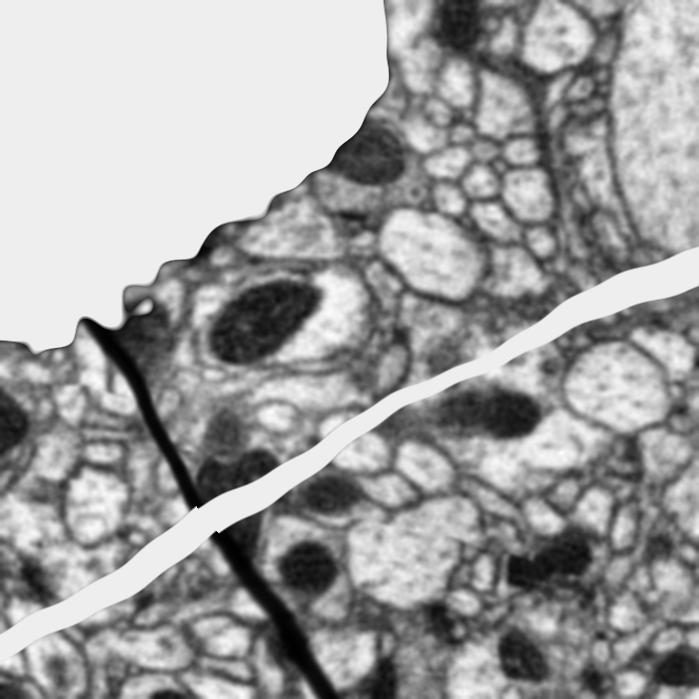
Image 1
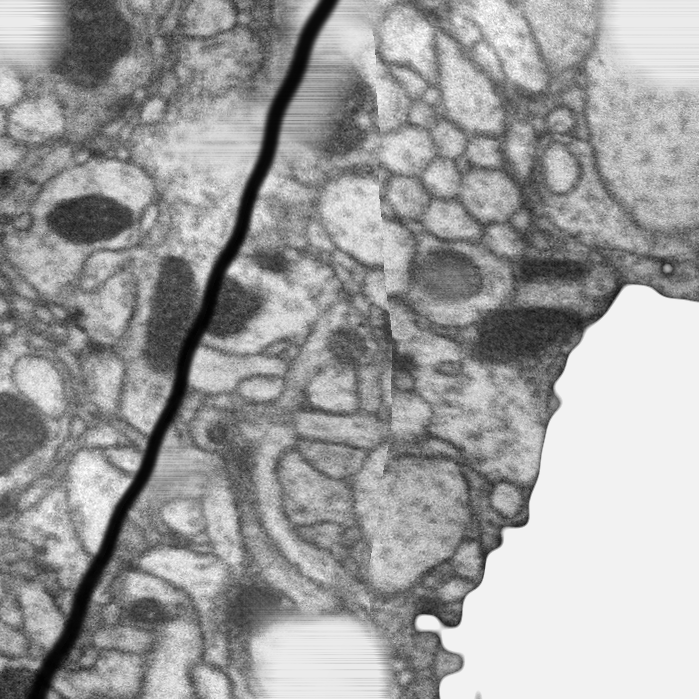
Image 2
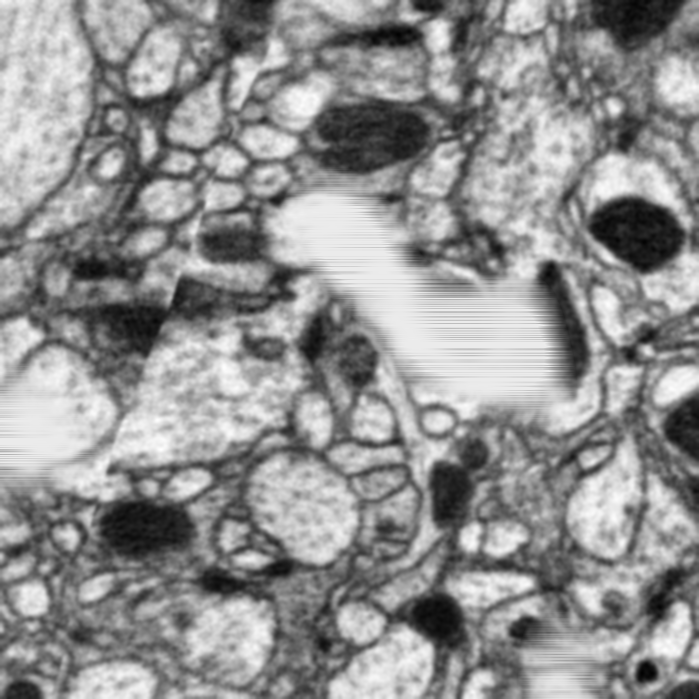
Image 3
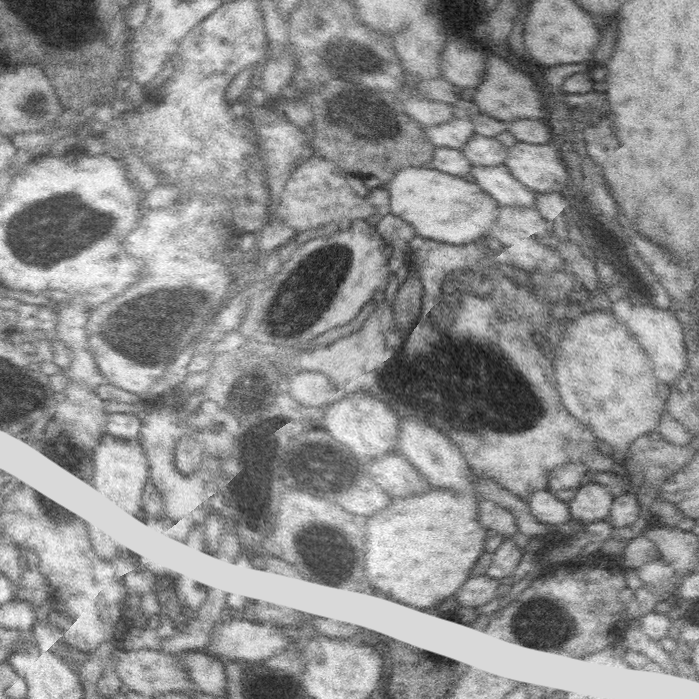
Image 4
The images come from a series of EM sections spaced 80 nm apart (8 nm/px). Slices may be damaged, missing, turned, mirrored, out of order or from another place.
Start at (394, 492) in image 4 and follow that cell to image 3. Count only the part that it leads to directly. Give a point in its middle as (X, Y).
(351, 458)

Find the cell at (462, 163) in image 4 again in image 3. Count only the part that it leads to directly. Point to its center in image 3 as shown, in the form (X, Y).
(268, 177)

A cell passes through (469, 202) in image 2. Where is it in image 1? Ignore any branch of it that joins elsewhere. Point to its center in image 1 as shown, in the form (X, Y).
(527, 192)

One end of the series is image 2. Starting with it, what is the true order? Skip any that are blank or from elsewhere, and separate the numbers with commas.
2, 3, 1, 4

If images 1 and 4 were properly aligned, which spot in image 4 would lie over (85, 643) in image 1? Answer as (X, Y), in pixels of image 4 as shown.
(78, 660)

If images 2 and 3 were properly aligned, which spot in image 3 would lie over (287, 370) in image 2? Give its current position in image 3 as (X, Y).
(414, 396)

